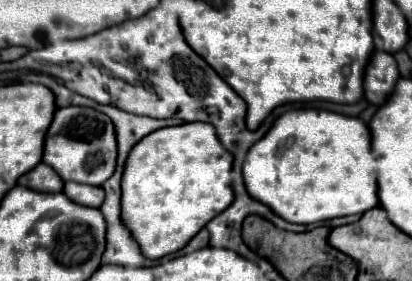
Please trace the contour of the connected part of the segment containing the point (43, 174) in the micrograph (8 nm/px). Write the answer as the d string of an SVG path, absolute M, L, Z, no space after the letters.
M38 163L34 169L24 173L18 179L18 185L34 191L42 191L42 193L56 193L64 187L60 177L56 177L56 173L52 173L52 169L48 169L48 165L44 163Z

